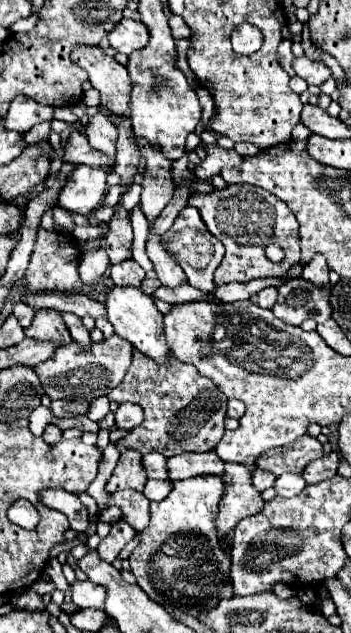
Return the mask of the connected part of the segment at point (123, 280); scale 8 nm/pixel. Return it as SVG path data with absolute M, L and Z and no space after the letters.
M133 259L117 263L117 265L111 265L111 279L119 287L127 287L127 285L139 287L143 277L145 277L145 271Z

